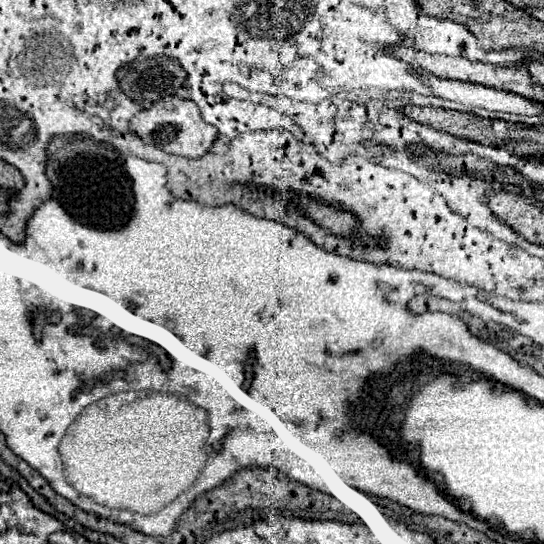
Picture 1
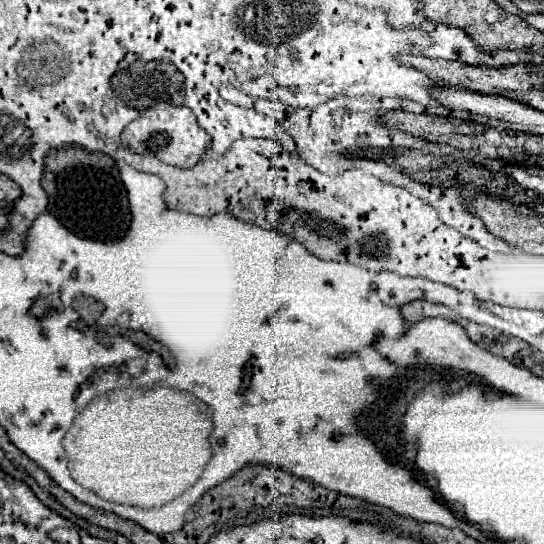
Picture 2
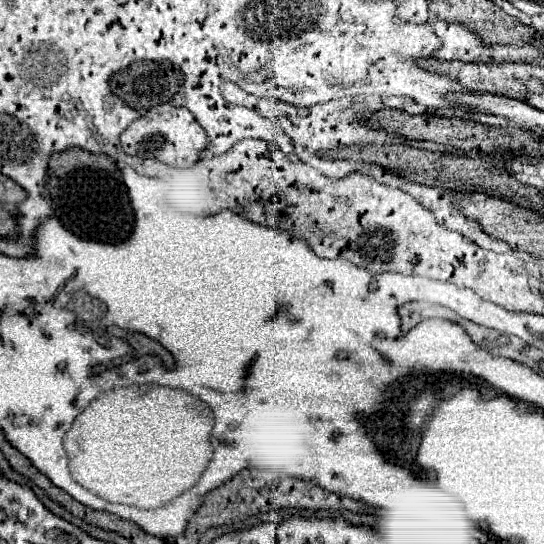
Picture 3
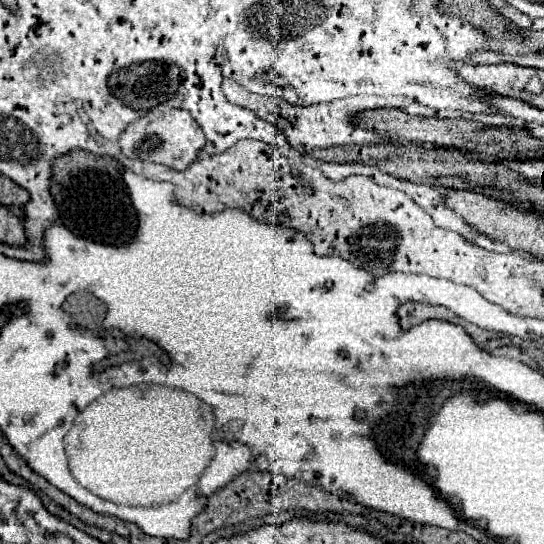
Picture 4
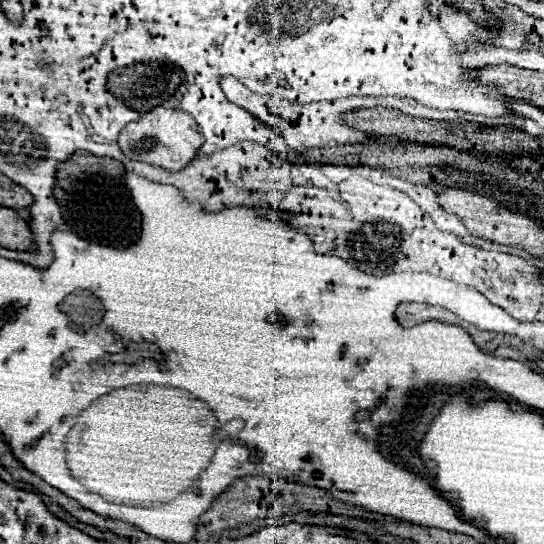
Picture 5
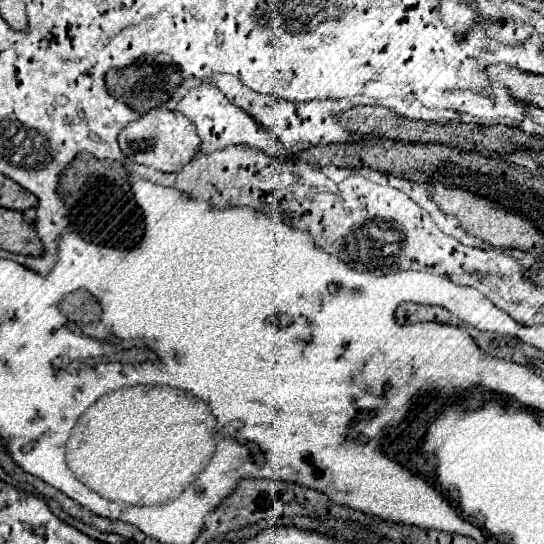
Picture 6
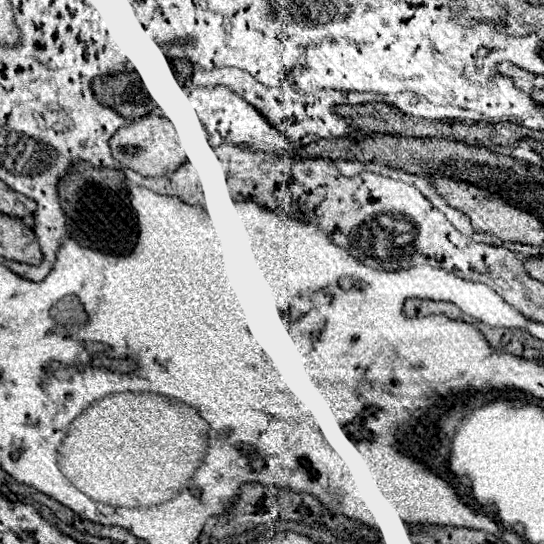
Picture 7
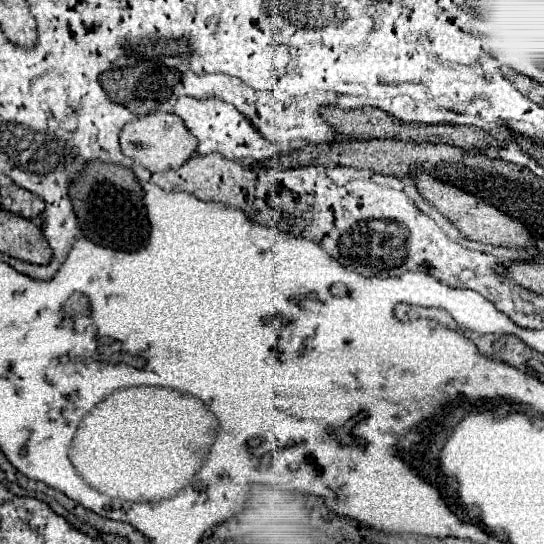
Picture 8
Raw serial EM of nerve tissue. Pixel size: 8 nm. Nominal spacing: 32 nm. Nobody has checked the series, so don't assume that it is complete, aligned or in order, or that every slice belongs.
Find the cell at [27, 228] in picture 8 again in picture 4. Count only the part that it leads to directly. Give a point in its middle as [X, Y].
[1, 222]

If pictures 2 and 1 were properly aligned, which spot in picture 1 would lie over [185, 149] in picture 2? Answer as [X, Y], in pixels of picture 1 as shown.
[191, 141]

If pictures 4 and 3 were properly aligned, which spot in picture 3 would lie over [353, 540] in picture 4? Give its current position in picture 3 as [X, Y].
[353, 540]

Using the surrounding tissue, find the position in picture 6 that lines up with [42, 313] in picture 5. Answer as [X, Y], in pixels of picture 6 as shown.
[42, 313]

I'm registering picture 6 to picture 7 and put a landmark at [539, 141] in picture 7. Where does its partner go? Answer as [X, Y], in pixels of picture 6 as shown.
[533, 145]

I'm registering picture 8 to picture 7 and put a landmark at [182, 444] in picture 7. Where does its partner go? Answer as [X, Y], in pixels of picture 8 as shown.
[190, 440]

